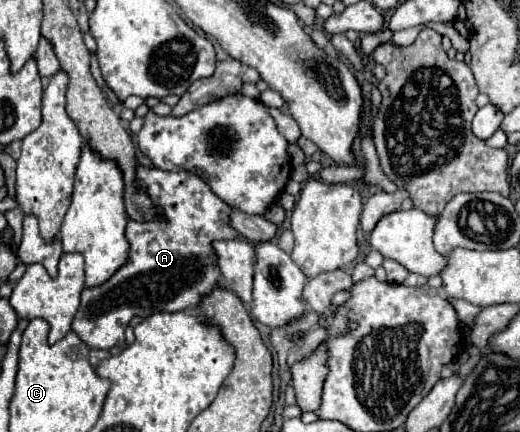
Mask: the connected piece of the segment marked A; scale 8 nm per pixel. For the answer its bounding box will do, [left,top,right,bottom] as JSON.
[72,166,240,348]

